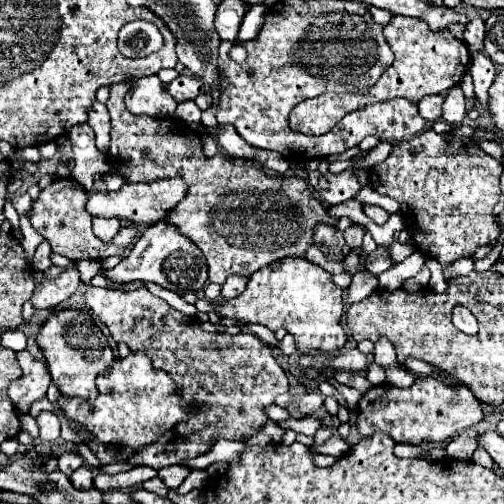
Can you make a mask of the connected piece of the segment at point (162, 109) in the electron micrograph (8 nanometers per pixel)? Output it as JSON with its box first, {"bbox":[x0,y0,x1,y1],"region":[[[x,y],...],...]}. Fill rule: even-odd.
{"bbox":[125,75,177,117],"region":[[[151,75],[133,81],[125,95],[125,105],[133,115],[171,117],[175,115],[177,101],[167,93],[165,83],[157,75]]]}

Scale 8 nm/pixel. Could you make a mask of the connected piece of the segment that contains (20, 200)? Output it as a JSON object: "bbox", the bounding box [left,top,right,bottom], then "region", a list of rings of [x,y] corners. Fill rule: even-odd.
{"bbox":[11,193,31,217],"region":[[[15,193],[13,197],[11,197],[11,203],[13,203],[13,207],[17,209],[17,213],[19,215],[25,215],[25,217],[29,217],[31,215],[31,197],[27,195],[27,193],[23,193],[23,195],[19,195],[19,193]]]}

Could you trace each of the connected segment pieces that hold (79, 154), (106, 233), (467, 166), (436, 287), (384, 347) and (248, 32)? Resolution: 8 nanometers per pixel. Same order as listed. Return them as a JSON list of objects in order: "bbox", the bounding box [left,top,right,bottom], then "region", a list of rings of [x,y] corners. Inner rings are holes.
[{"bbox":[69,123,111,189],"region":[[[88,123],[77,124],[69,129],[69,141],[73,145],[75,167],[71,175],[87,189],[93,185],[93,175],[107,173],[111,165],[95,144],[95,134]]]},{"bbox":[93,217,121,241],"region":[[[93,217],[93,233],[99,239],[103,239],[103,241],[111,241],[117,235],[119,227],[121,227],[121,223],[115,217],[111,217],[111,219],[107,219],[107,217]]]},{"bbox":[369,129,501,267],"region":[[[431,129],[423,131],[417,137],[395,143],[389,157],[371,169],[369,183],[377,193],[397,199],[401,203],[399,213],[405,219],[405,225],[413,235],[411,239],[419,245],[421,253],[435,257],[443,267],[447,267],[461,257],[471,257],[477,247],[489,245],[499,237],[501,231],[495,225],[493,217],[493,209],[501,197],[499,177],[501,177],[501,165],[483,149],[479,149],[473,137],[455,137],[455,135],[449,137],[447,133],[437,135]]]},{"bbox":[427,261,447,293],"region":[[[427,261],[427,267],[431,269],[431,281],[429,281],[429,287],[431,287],[433,291],[437,291],[437,293],[445,291],[445,289],[447,289],[447,281],[445,281],[443,271],[439,269],[439,265],[435,265],[435,263]]]},{"bbox":[375,339,397,367],"region":[[[379,339],[375,343],[375,363],[381,365],[381,367],[397,363],[395,349],[393,349],[393,345],[389,345],[389,339]]]},{"bbox":[237,5,267,41],"region":[[[251,5],[251,9],[247,11],[243,23],[241,23],[241,29],[237,33],[237,41],[249,41],[253,37],[257,37],[257,31],[261,29],[263,21],[265,21],[265,13],[267,13],[267,7],[265,5]]]}]

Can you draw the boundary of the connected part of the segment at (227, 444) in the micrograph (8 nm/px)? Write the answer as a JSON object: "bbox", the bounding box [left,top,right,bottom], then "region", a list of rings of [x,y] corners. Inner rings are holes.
{"bbox":[180,439,245,469],"region":[[[219,439],[215,443],[215,447],[195,459],[183,461],[180,464],[188,466],[192,469],[204,469],[217,463],[217,461],[237,461],[237,453],[241,453],[241,449],[245,449],[245,443],[243,441],[229,441],[229,439]]]}

